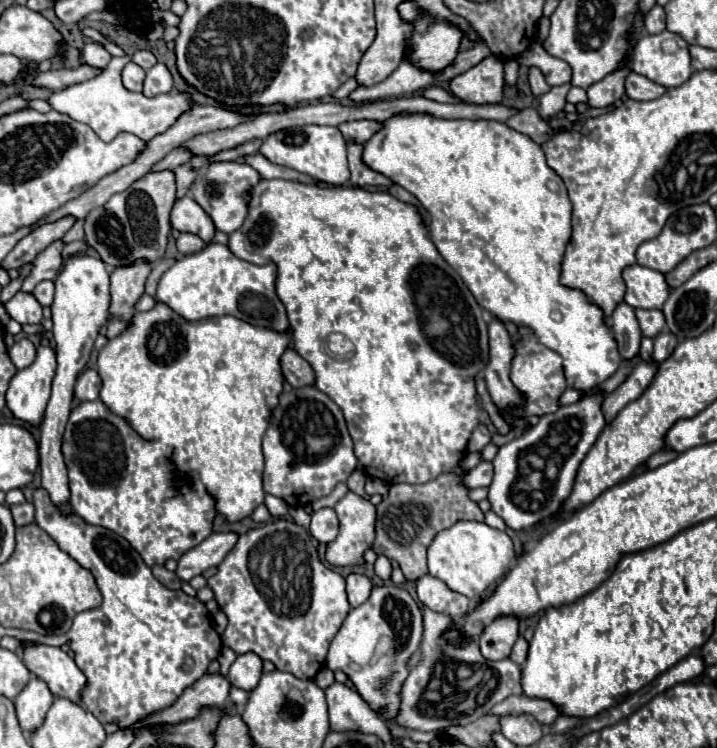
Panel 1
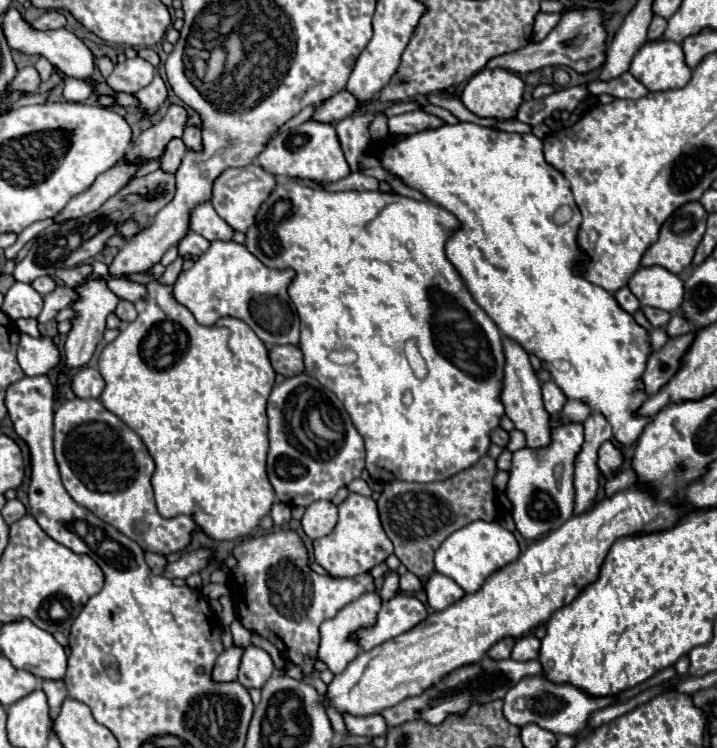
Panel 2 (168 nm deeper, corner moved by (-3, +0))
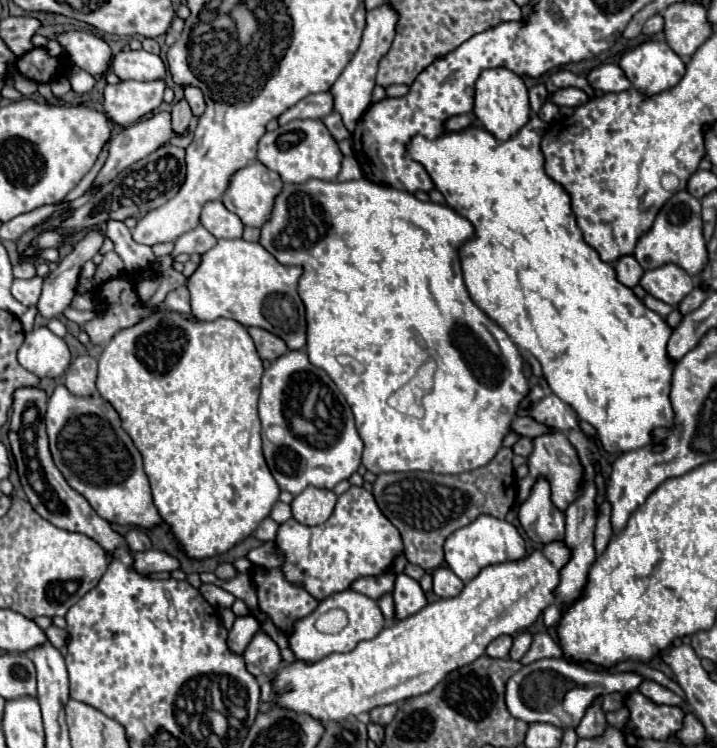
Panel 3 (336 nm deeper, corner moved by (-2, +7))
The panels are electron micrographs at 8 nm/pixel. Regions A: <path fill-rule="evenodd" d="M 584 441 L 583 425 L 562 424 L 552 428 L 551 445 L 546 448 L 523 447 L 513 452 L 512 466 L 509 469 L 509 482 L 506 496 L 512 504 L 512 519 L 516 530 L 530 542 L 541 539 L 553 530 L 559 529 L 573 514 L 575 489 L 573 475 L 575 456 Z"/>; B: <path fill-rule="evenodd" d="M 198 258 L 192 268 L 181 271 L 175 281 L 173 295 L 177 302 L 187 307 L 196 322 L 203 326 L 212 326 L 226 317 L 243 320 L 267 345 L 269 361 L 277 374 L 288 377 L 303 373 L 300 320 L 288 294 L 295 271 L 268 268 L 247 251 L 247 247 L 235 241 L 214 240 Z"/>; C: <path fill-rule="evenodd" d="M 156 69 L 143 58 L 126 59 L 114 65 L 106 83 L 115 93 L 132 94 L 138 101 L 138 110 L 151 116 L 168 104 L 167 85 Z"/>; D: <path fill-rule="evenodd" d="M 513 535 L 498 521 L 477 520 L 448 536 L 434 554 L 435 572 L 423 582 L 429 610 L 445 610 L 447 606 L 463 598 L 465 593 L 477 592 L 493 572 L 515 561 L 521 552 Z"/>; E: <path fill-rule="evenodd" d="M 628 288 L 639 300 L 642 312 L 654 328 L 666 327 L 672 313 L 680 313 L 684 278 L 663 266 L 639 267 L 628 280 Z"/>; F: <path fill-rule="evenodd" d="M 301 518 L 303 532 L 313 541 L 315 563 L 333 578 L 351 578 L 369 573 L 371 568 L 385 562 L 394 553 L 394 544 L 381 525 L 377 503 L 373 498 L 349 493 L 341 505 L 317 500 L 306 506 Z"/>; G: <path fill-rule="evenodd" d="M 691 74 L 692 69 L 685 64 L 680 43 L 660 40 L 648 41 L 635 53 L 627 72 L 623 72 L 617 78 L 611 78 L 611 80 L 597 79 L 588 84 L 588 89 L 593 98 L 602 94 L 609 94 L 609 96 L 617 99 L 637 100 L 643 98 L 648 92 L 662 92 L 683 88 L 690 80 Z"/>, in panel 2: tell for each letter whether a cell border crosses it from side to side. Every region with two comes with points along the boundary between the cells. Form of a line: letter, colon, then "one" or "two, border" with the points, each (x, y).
A: one
B: two, border (298, 346), (273, 344), (268, 347)
C: two, border (156, 72), (149, 83), (132, 95)
D: two, border (435, 571), (450, 577), (466, 592)
E: two, border (641, 307), (643, 305), (650, 305), (671, 313)
F: two, border (338, 506), (337, 520), (331, 531), (320, 538), (312, 539)
G: two, border (627, 71), (638, 80), (649, 91)

